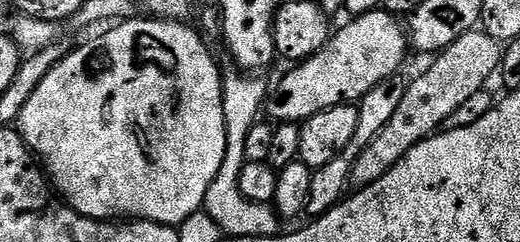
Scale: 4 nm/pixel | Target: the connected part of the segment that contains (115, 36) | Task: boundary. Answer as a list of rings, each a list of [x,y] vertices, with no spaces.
[[[135,18],[132,20],[124,20],[115,23],[107,30],[103,36],[95,38],[91,44],[82,44],[78,49],[67,51],[66,57],[58,63],[48,74],[48,78],[44,78],[44,82],[40,82],[40,86],[36,86],[36,90],[32,94],[32,98],[28,98],[28,106],[24,106],[24,110],[18,115],[16,121],[16,130],[22,135],[22,141],[25,142],[26,147],[30,149],[35,157],[46,159],[44,163],[44,172],[48,177],[49,183],[56,189],[57,195],[69,207],[75,208],[81,216],[87,216],[93,220],[105,220],[107,222],[113,221],[115,218],[129,218],[131,221],[136,220],[150,220],[153,224],[169,224],[177,226],[183,224],[193,212],[199,211],[205,205],[206,195],[208,194],[208,186],[212,186],[212,178],[216,178],[216,170],[220,170],[220,162],[224,162],[224,150],[226,149],[226,127],[224,126],[224,98],[222,97],[222,78],[224,75],[223,69],[218,69],[218,64],[214,61],[214,56],[210,53],[208,45],[202,41],[202,36],[194,28],[189,28],[189,23],[180,20],[164,20],[161,18]]]

